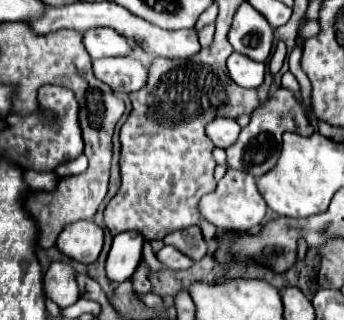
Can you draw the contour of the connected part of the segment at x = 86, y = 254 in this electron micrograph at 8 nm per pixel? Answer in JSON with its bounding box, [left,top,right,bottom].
[56,221,104,263]

